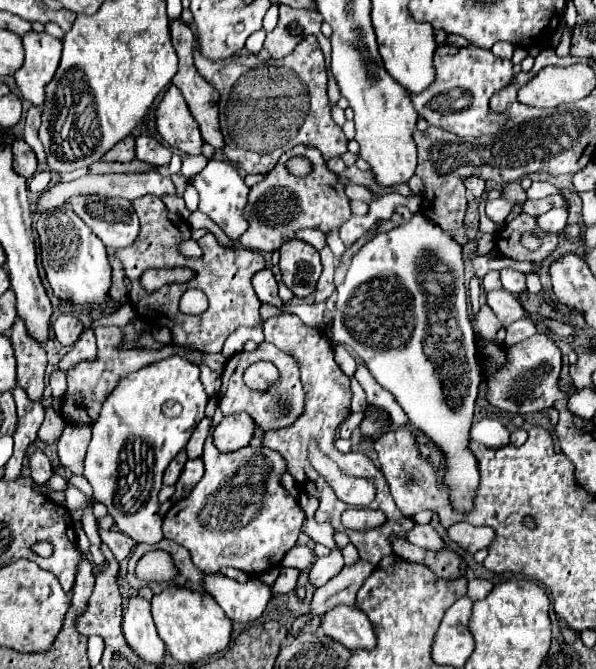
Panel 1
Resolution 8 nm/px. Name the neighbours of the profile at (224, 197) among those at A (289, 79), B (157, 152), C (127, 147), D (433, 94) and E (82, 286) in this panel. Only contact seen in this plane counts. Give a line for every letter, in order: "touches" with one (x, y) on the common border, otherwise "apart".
A: touches (235, 165)
B: apart
C: apart
D: apart
E: apart

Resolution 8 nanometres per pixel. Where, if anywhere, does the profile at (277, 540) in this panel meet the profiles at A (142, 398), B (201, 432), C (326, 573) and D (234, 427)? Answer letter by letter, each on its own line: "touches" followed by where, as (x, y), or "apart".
A: touches (161, 527)
B: touches (204, 442)
C: apart
D: touches (220, 450)

